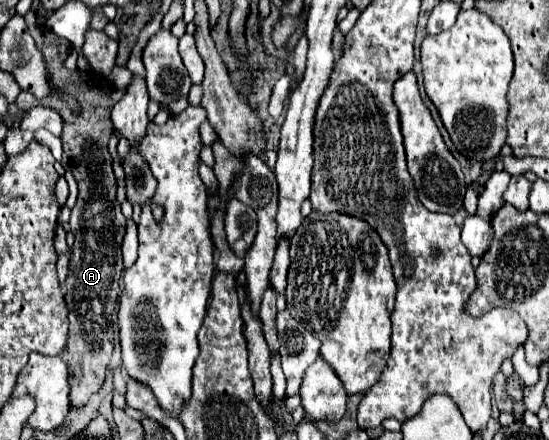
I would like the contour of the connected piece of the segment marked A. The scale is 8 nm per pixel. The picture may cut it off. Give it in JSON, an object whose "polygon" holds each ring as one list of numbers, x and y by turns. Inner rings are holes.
{"polygon":[[27,20,29,32,35,40,35,46,39,52,43,52,45,56,45,66,47,66,47,80,51,82,51,86,57,90,47,98,35,98,31,92,21,90,17,96,17,106,27,110,33,106,47,106,47,108,55,108,61,116,63,116,63,168,69,170,79,186,79,196,77,202,71,210,71,232,75,236,75,244,71,250,71,258,69,258,69,276,65,280,65,302,69,308,69,340,67,340,67,364,71,368,71,406,83,406,87,404,87,400,91,398,91,394,95,394,103,380,105,380,105,370,109,364,109,358,113,354,113,312,117,310,119,304,119,292,121,292,121,274,123,274,123,260,121,260,121,240,125,234,125,216,121,212,121,206,117,202,117,182,115,182,115,174,113,174,113,160,109,156,107,150,107,142,109,136,113,134,113,124,111,124,111,108,115,106,115,102,123,96,123,90,115,90,107,78,103,78,103,74,95,74,95,72,69,72,63,68,63,60,67,58,67,54,73,50,73,46,55,36,47,26,41,26,33,20],[59,92,67,92,71,98,77,100,77,104,81,106,81,112,73,112,67,102,63,98,59,98]]}

